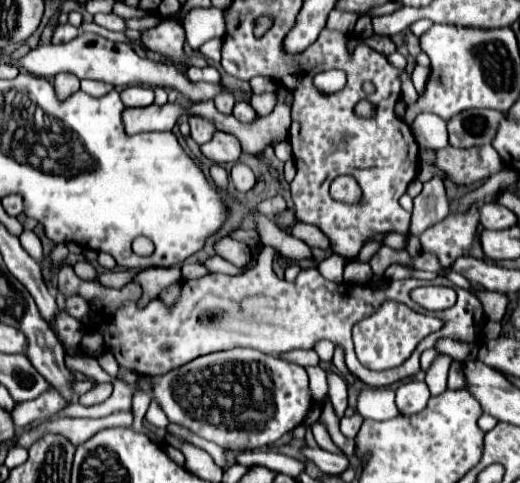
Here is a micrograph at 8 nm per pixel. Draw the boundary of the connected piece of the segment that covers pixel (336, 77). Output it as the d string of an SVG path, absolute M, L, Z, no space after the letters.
M340 70L320 72L320 74L314 76L314 84L322 92L338 92L346 84L346 74L342 74Z

